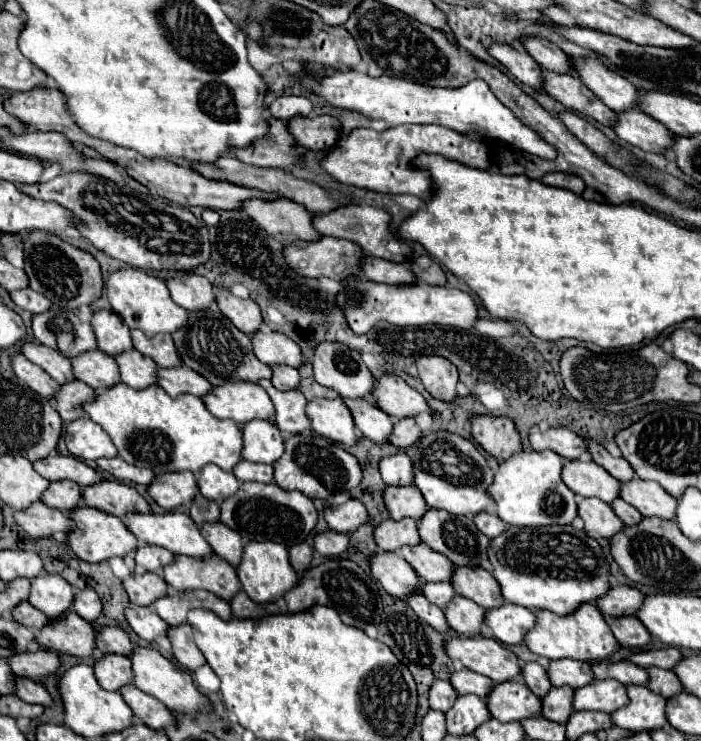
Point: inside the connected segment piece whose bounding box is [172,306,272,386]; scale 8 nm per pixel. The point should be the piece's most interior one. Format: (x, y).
(211, 346)

